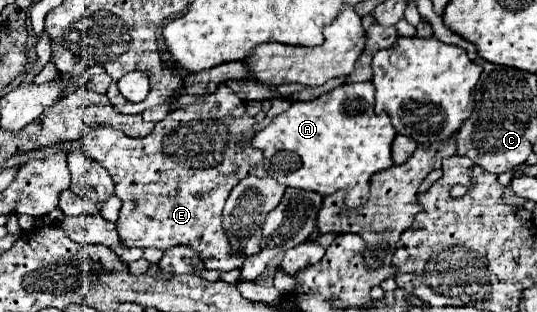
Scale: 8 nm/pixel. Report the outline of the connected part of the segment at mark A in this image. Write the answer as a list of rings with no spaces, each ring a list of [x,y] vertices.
[[[343,83],[331,93],[315,97],[311,101],[293,101],[291,107],[277,115],[263,131],[253,137],[253,147],[261,149],[265,155],[267,173],[285,187],[317,191],[321,195],[331,195],[339,189],[345,191],[345,201],[349,207],[357,207],[369,199],[369,179],[373,173],[393,165],[391,143],[395,129],[389,115],[375,115],[373,105],[373,83]]]

